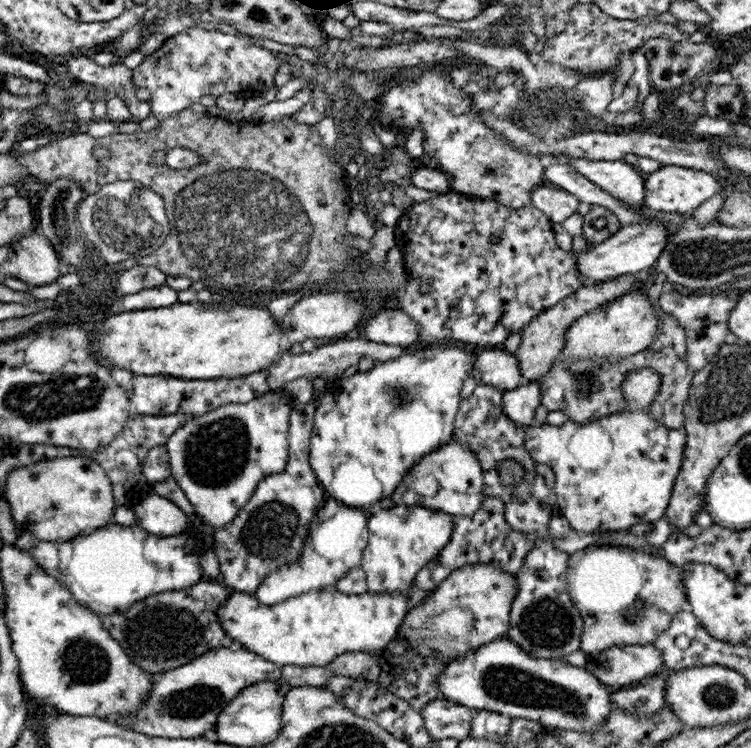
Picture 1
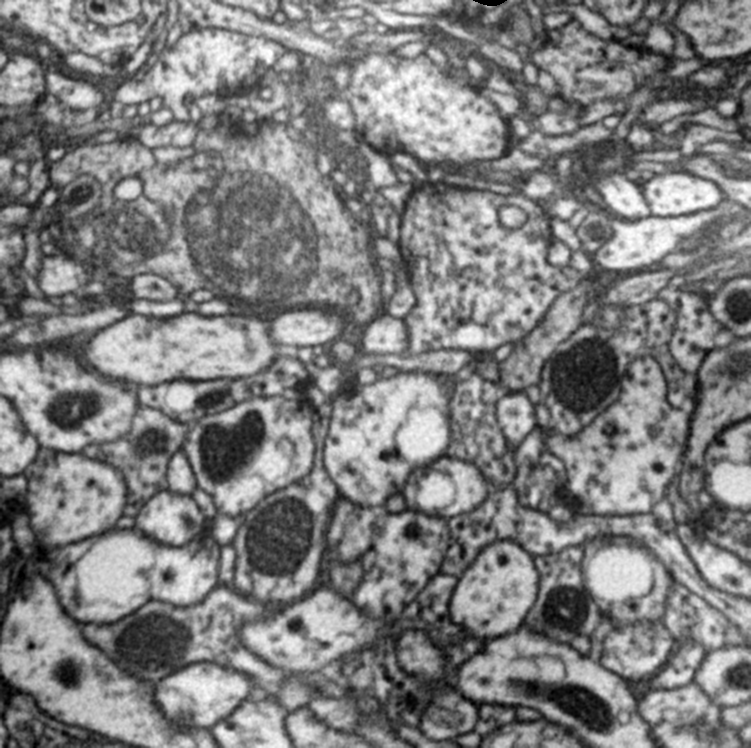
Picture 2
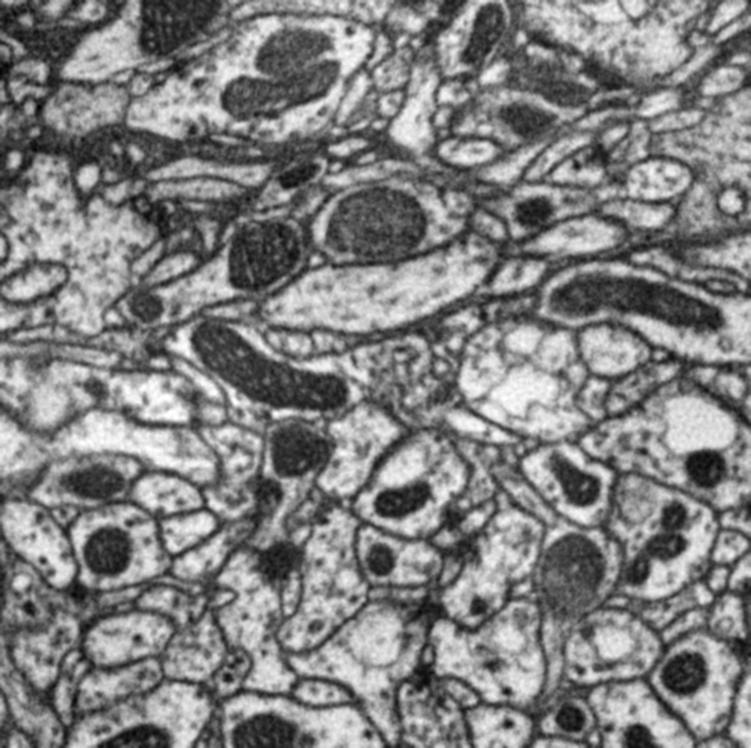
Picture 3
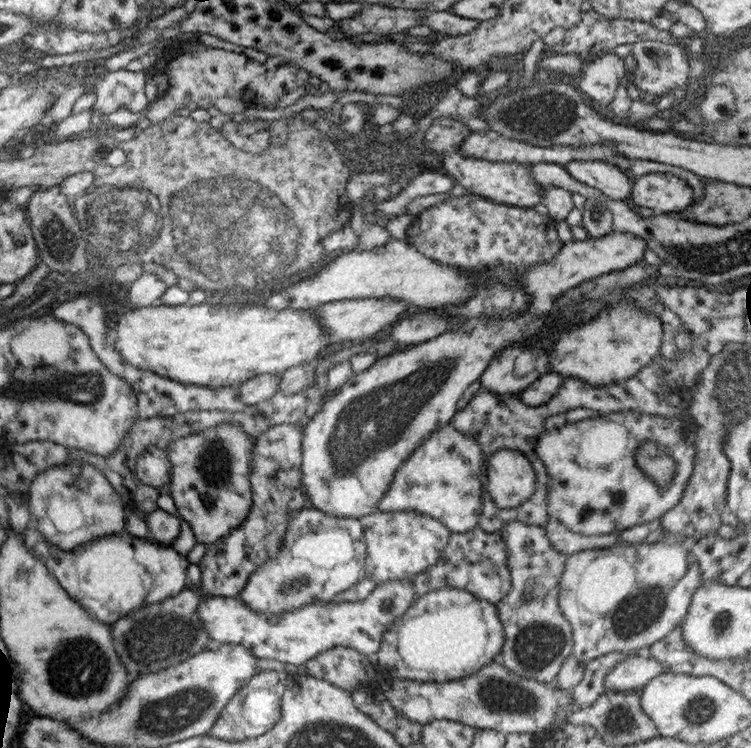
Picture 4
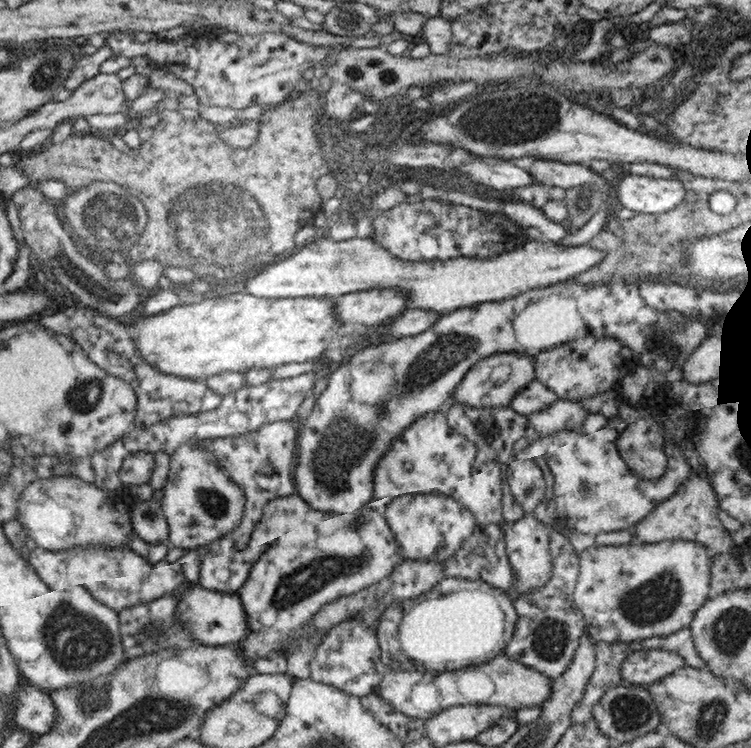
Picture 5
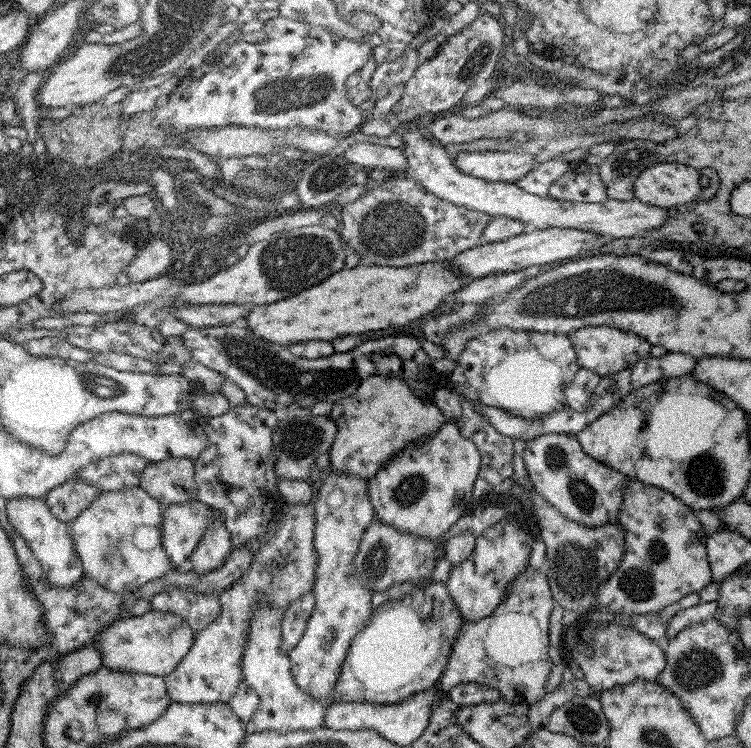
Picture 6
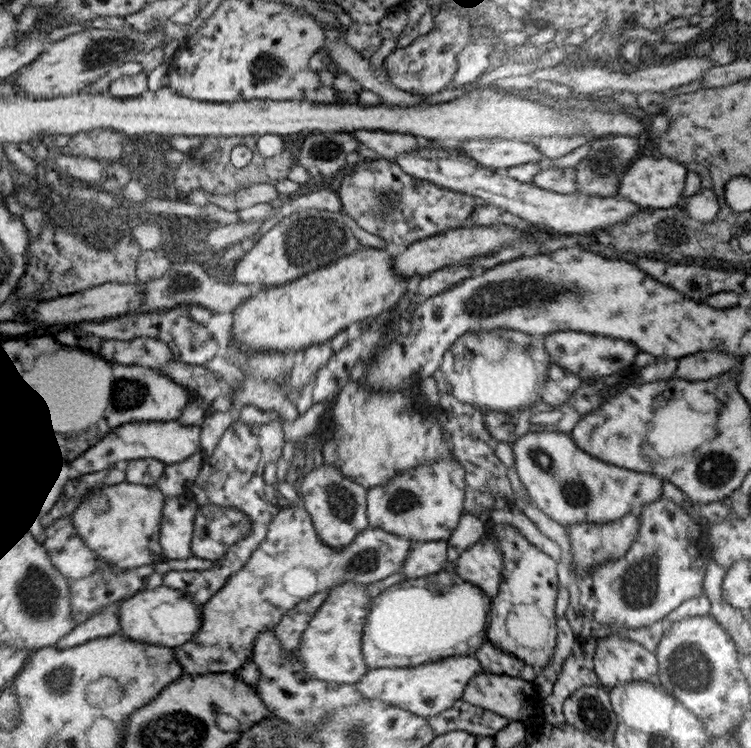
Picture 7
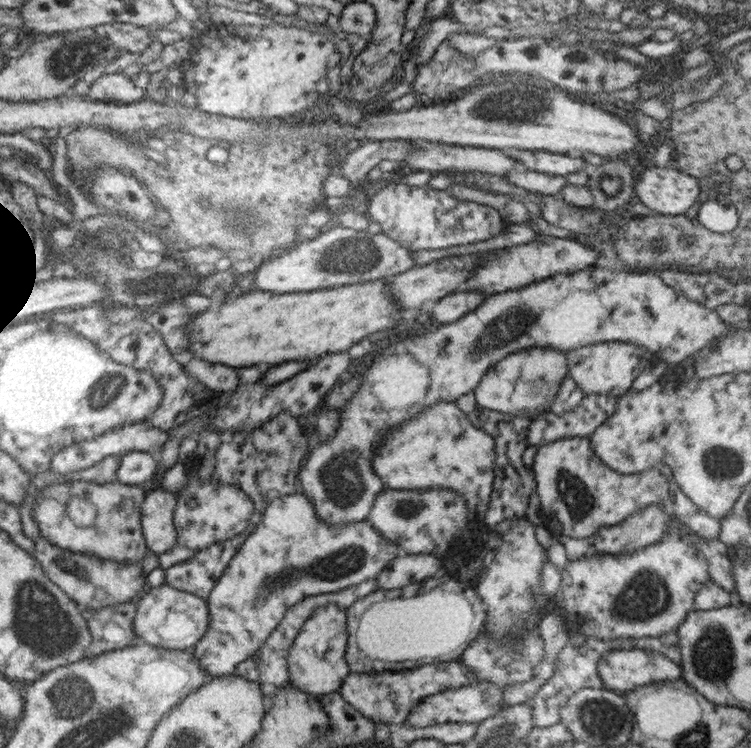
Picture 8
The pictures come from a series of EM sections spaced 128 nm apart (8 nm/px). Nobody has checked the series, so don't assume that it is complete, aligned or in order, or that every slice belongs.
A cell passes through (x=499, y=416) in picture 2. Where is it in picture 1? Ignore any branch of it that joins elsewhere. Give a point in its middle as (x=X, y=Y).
(x=518, y=404)

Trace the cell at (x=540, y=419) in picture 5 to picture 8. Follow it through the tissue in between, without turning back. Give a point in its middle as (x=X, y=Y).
(x=581, y=422)

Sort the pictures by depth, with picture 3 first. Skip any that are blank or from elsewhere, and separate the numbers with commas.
3, 6, 7, 8, 5, 4, 1, 2

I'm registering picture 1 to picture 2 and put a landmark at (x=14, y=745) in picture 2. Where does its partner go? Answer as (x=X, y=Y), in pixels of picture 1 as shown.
(x=38, y=738)

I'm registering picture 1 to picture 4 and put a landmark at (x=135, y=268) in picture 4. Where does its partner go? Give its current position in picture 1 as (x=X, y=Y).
(x=142, y=268)

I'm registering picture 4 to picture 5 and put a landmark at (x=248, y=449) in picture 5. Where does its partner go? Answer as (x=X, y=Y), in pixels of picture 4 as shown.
(x=254, y=458)

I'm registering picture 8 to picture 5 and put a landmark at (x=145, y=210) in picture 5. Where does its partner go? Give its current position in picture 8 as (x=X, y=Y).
(x=166, y=206)

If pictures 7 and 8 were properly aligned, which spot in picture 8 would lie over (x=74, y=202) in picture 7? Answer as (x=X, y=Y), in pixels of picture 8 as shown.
(x=67, y=188)

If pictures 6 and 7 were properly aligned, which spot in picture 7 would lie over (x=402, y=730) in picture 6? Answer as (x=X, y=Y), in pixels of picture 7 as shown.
(x=425, y=697)

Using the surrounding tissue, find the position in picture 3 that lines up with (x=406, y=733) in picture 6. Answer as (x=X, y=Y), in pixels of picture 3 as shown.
(x=394, y=717)

